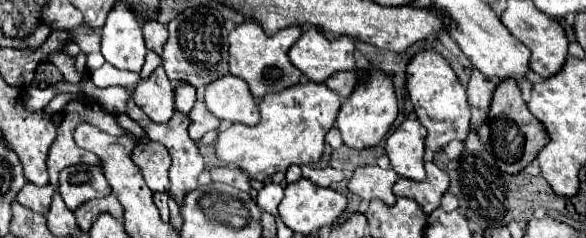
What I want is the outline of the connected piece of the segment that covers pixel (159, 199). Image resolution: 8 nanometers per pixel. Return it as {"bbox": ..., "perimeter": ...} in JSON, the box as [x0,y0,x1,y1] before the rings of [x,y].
{"bbox":[153,192,169,222],"perimeter":[[[155,192],[153,194],[153,202],[161,212],[161,220],[169,222],[169,208],[167,208],[167,194],[165,192]]]}

